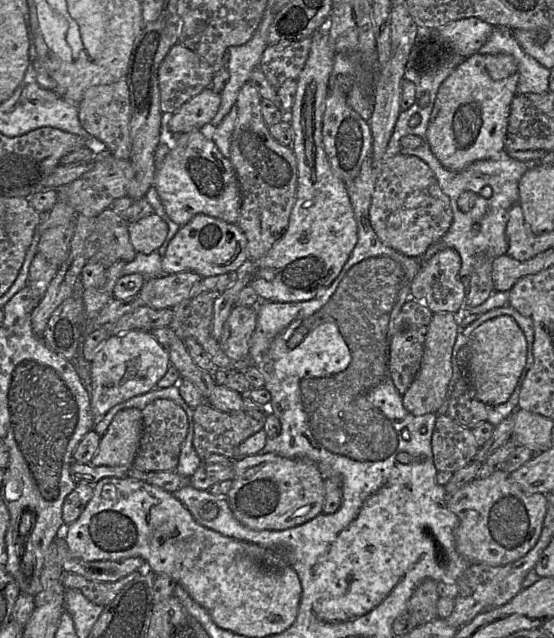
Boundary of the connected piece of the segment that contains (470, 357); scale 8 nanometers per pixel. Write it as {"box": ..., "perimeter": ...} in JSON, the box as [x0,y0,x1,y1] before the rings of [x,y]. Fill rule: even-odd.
{"box":[457,316,527,407],"perimeter":[[[499,316],[479,325],[459,350],[457,363],[460,377],[467,377],[476,398],[492,407],[508,401],[526,365],[527,342],[515,320]]]}

